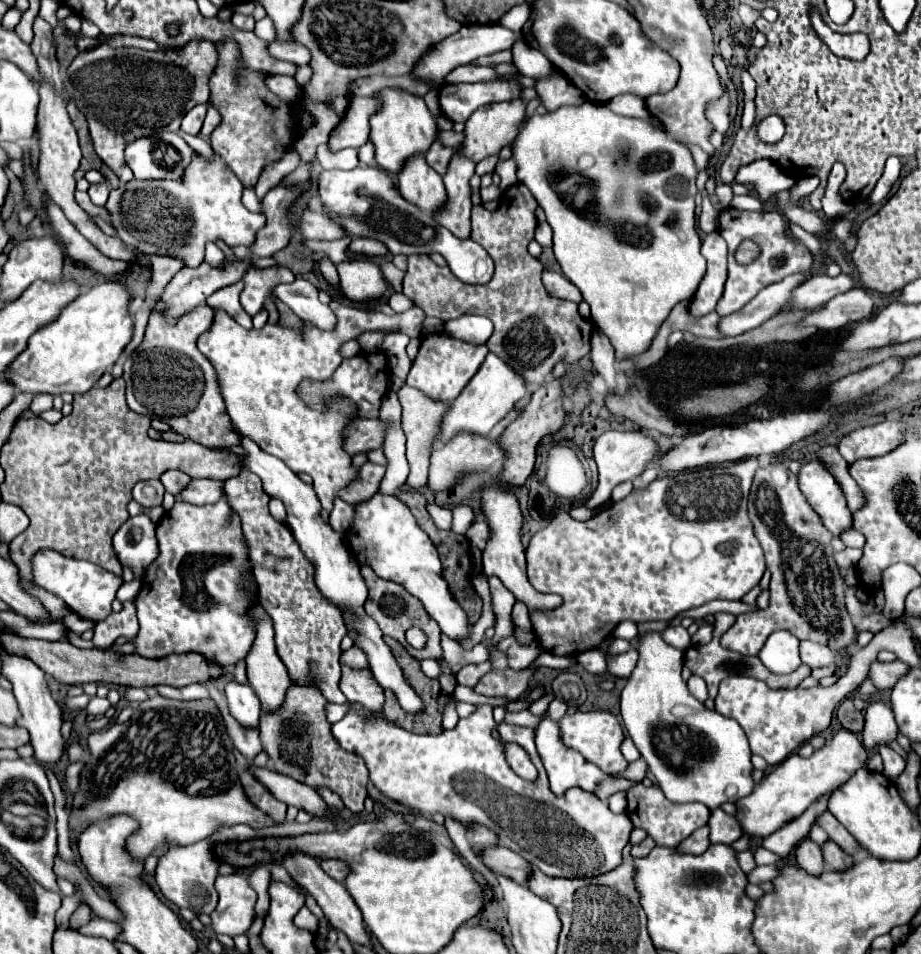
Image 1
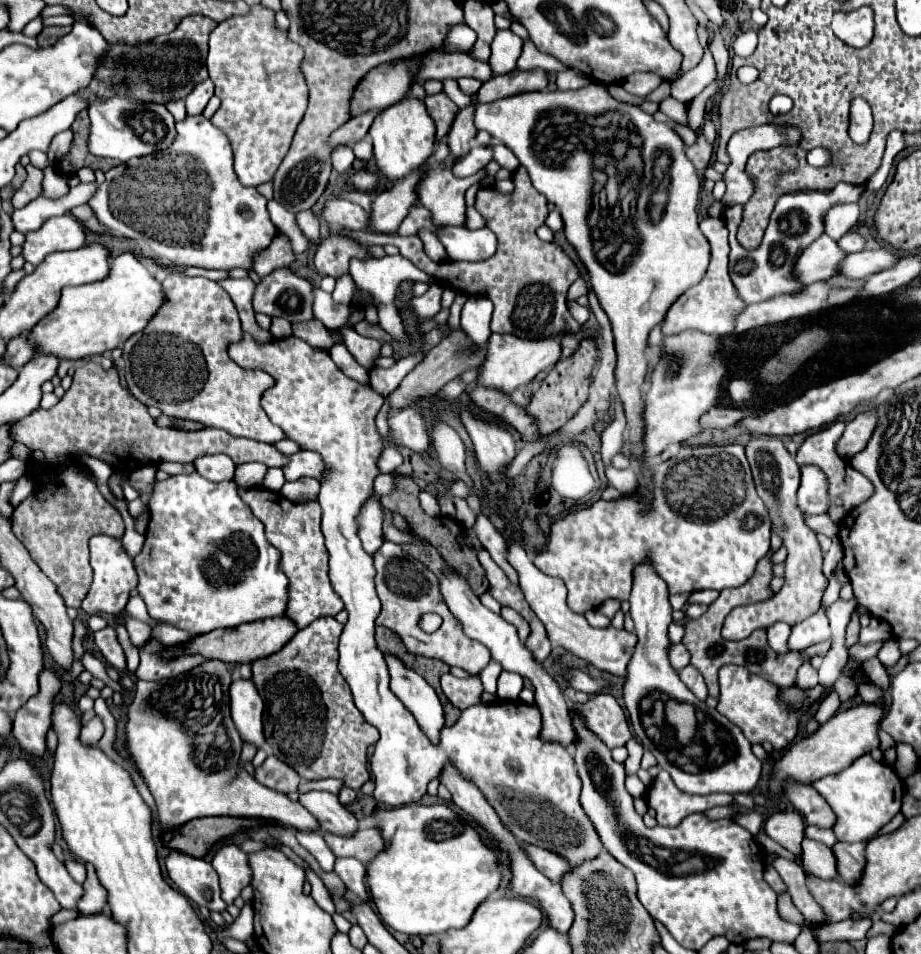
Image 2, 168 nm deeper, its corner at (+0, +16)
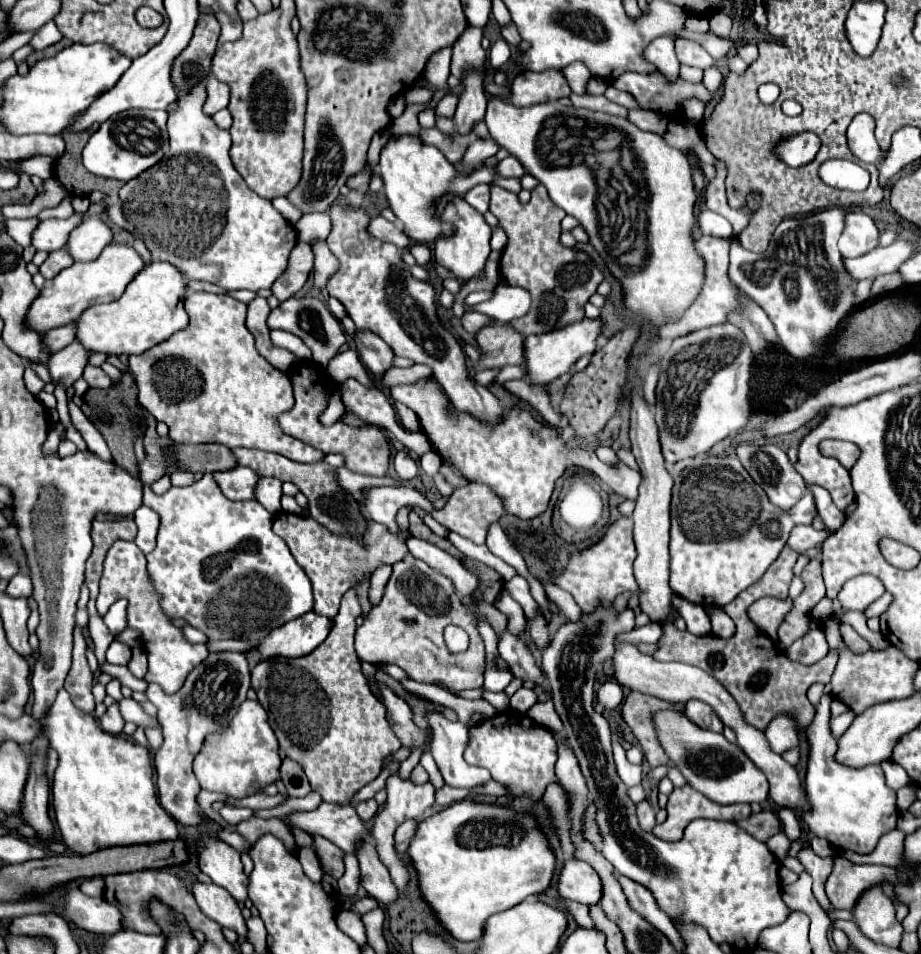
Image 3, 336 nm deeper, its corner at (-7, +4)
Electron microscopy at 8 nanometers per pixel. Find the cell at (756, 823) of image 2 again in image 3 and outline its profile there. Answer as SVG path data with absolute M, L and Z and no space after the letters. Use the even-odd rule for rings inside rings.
M778 832L778 834L774 834L772 838L768 838L766 846L774 852L774 856L776 856L778 860L784 860L784 858L786 858L786 850L788 850L788 846L790 846L790 840L784 836L784 832Z

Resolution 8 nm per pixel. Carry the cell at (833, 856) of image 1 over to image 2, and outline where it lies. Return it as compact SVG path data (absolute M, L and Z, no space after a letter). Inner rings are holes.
M839 842L833 846L833 852L837 856L837 870L839 870L839 878L849 884L855 886L865 870L865 852L861 848L861 844L849 844L849 842Z

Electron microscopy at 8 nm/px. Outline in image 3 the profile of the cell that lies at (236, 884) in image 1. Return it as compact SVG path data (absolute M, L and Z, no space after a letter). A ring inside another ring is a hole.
M222 840L198 842L200 870L212 878L214 884L226 888L236 902L248 898L248 876L242 870L240 852Z

